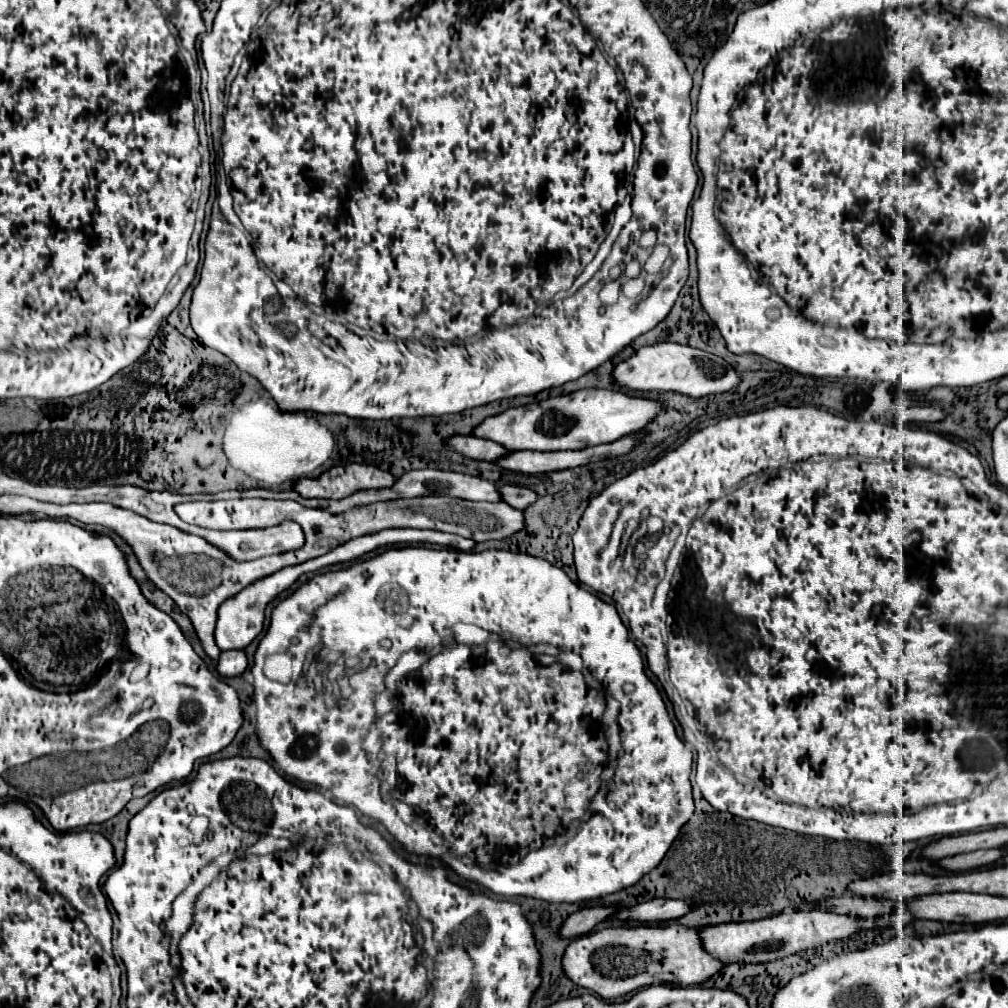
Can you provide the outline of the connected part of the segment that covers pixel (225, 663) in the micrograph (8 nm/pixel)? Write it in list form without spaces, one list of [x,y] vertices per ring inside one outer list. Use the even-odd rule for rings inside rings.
[[[242,649],[236,651],[222,651],[222,657],[218,659],[218,673],[224,677],[238,677],[246,671],[248,657]]]

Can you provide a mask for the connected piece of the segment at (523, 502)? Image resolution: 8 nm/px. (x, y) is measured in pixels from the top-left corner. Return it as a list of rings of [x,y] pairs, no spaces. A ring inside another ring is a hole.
[[[504,485],[500,487],[504,501],[516,509],[528,509],[538,501],[538,493],[528,489],[528,487],[518,487],[518,485]]]

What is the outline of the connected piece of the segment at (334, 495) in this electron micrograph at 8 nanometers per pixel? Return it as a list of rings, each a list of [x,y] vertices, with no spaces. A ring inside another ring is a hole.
[[[338,465],[322,473],[318,479],[302,479],[294,485],[302,497],[308,499],[344,499],[356,491],[390,489],[396,477],[374,465]]]

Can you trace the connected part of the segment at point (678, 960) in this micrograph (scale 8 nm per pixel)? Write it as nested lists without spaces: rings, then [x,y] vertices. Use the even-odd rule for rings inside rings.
[[[666,925],[666,927],[608,927],[596,933],[576,937],[562,959],[566,975],[580,987],[598,993],[604,999],[618,999],[640,987],[650,985],[702,985],[710,981],[724,963],[712,957],[700,939],[696,927]],[[636,975],[650,975],[654,979],[636,979]]]

